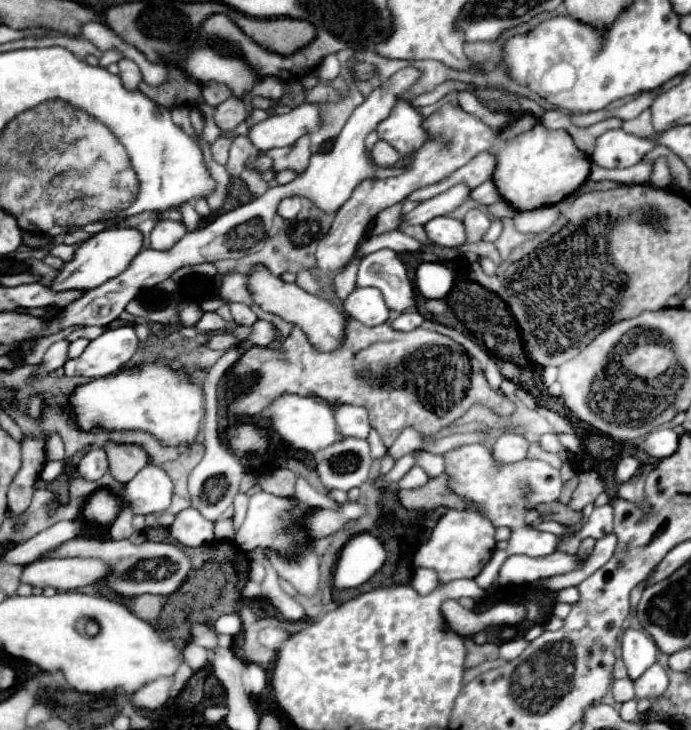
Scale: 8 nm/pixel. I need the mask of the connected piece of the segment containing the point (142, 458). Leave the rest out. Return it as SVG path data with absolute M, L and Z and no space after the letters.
M106 445L108 461L110 461L110 475L120 481L128 483L140 469L144 469L150 463L150 457L146 451L142 451L136 445Z

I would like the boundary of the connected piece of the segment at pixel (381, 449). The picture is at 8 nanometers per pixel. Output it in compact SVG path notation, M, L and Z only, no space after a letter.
M374 429L368 435L368 443L370 443L370 451L372 451L374 459L380 459L380 457L386 455L386 447L384 447L384 443L380 441L380 437L378 437L378 433Z

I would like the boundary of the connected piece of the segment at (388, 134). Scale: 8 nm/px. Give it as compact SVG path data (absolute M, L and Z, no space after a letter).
M404 101L396 103L390 117L378 125L376 133L382 141L390 143L400 155L410 155L426 139L426 133L422 129L422 115L416 113L412 105Z

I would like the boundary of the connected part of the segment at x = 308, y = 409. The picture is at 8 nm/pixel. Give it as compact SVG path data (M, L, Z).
M282 395L268 407L266 419L268 419L270 429L274 433L278 433L280 439L292 449L316 453L320 447L328 447L328 445L344 439L344 435L336 427L332 407L320 399L300 397L300 395Z

